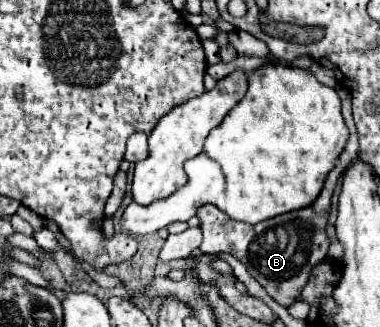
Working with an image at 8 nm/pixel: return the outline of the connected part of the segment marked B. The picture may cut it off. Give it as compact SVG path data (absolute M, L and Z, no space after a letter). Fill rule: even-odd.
M338 85L336 91L340 95L341 111L346 127L350 129L350 139L348 139L344 153L342 153L344 159L338 157L340 161L328 173L326 185L322 187L322 193L318 195L314 205L310 205L310 209L300 209L298 213L286 213L282 217L274 217L274 219L258 223L258 225L246 225L240 221L232 221L216 205L202 205L198 209L200 227L204 233L204 241L200 245L200 251L202 253L224 251L224 253L234 255L236 259L240 259L246 265L246 269L268 291L268 295L274 297L284 307L290 307L294 303L294 297L298 295L298 291L308 281L308 273L312 271L312 267L318 265L328 255L330 241L326 237L324 227L328 223L330 197L332 197L332 191L336 187L336 181L342 177L342 171L346 169L346 165L350 165L350 161L358 153L358 133L356 133L356 125L354 125L353 120L350 93L344 85Z

